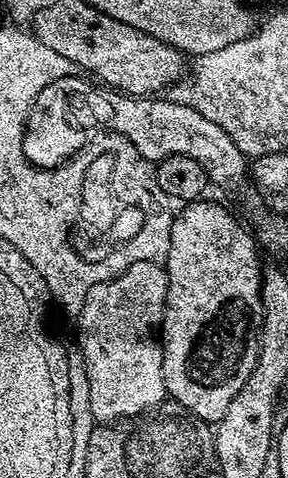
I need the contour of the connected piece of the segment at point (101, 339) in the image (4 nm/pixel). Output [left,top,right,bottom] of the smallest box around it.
[75,262,168,425]

